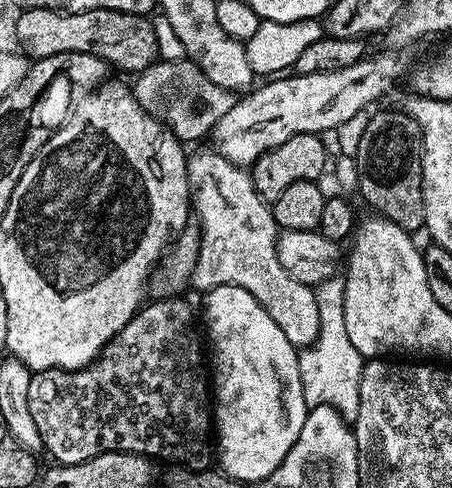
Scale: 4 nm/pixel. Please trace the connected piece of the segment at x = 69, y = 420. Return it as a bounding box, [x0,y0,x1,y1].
[29,296,214,470]

